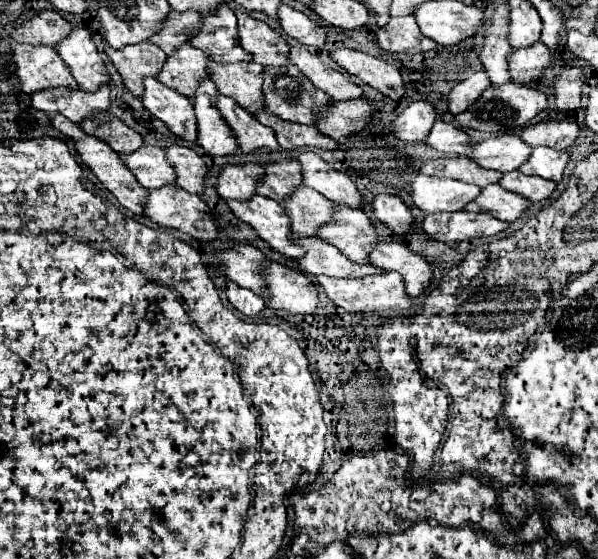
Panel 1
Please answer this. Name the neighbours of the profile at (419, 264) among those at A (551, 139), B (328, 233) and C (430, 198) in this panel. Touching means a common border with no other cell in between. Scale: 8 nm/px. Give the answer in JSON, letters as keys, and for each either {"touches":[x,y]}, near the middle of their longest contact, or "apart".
{"A":"apart","B":{"touches":[370,250]},"C":"apart"}

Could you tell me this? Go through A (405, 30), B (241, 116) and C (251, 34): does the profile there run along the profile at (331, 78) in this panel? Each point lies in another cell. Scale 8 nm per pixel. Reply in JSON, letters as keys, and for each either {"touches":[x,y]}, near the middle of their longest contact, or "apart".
{"A":"apart","B":"apart","C":{"touches":[287,55]}}

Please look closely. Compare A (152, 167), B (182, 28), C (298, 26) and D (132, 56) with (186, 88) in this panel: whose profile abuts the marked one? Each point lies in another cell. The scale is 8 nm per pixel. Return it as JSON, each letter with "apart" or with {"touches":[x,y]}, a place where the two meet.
{"A":"apart","B":{"touches":[177,47]},"C":"apart","D":{"touches":[162,65]}}

